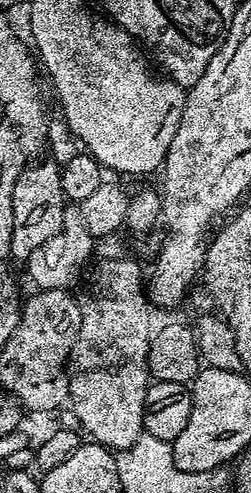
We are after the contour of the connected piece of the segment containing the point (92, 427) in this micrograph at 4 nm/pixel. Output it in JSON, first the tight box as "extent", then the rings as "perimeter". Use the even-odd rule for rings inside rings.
{"extent":[67,259,153,453],"perimeter":[[[107,259],[103,263],[103,268],[95,275],[95,280],[87,287],[84,295],[78,296],[79,308],[81,309],[81,329],[77,333],[77,341],[71,350],[71,358],[67,360],[67,394],[69,396],[69,408],[75,414],[75,419],[80,423],[78,426],[84,432],[88,431],[90,438],[112,452],[118,453],[127,451],[137,441],[137,437],[144,434],[143,430],[143,410],[145,409],[145,397],[149,386],[149,372],[147,369],[147,354],[151,348],[151,336],[153,326],[151,327],[151,311],[149,300],[147,298],[147,289],[145,286],[145,271],[142,271],[131,259]]]}

